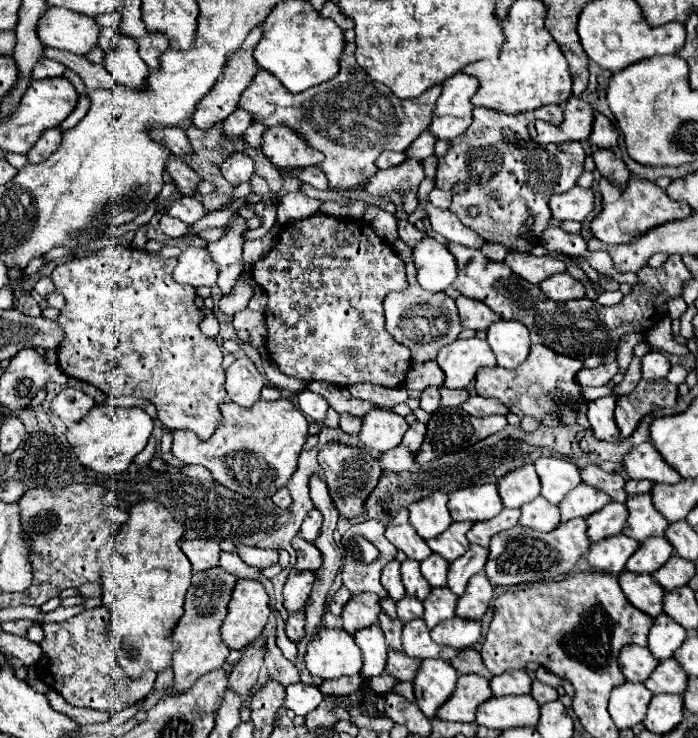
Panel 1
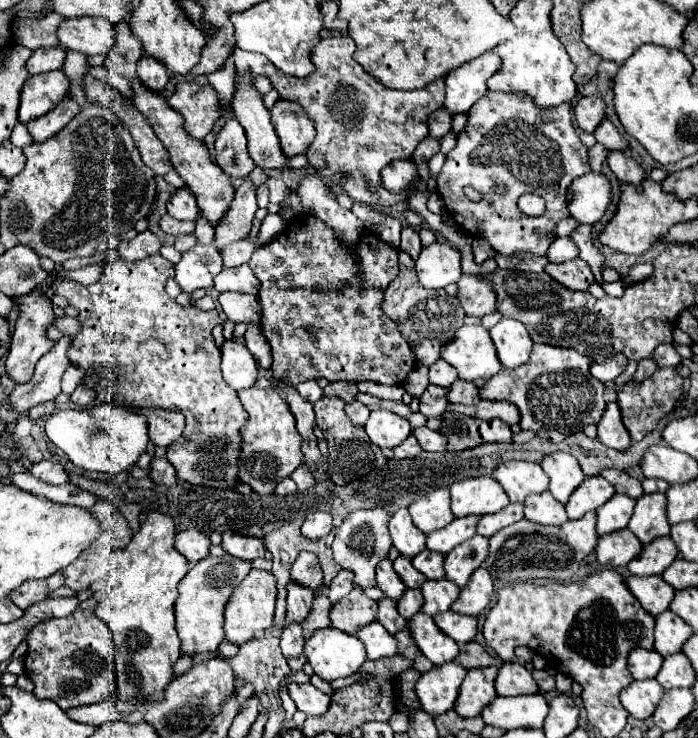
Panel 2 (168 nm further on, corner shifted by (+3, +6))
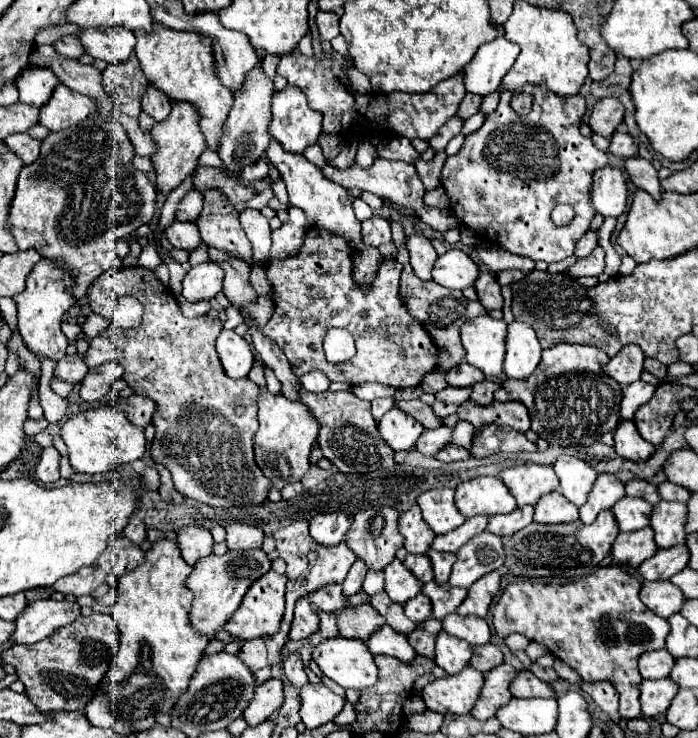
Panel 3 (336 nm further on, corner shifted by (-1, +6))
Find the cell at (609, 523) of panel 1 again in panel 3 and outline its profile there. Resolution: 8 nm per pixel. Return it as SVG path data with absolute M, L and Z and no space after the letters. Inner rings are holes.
M625 496L613 506L613 512L617 516L619 528L623 532L633 532L633 530L641 530L641 528L649 526L653 506L643 498Z

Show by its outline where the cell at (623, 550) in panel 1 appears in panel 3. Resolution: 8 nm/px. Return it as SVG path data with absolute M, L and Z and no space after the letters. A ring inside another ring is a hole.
M651 528L621 532L613 544L611 556L623 566L639 568L643 560L647 560L649 556L653 556L653 552L657 552L657 544L653 536L655 532Z

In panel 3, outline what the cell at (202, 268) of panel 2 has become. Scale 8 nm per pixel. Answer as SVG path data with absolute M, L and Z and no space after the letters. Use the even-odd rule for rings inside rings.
M205 262L199 266L193 266L183 280L183 298L189 302L201 302L211 300L221 290L223 284L223 272L217 268L217 264Z

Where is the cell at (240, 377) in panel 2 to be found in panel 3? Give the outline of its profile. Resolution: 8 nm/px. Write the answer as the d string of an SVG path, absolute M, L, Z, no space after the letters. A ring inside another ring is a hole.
M223 330L217 338L217 354L229 378L247 378L253 366L253 352L243 336L235 330Z

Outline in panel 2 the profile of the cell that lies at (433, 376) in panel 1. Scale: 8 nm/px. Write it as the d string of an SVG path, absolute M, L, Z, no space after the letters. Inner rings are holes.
M437 360L435 364L429 366L429 382L447 388L449 384L453 384L453 380L457 380L457 370L447 364L445 360Z

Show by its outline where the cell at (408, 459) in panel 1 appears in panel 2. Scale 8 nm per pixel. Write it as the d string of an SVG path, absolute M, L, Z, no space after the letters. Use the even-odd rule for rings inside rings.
M413 436L405 438L399 446L393 448L393 456L395 456L395 458L413 458L413 456L417 456L419 452L421 452L421 448L419 448L419 444L417 444L417 440L415 440Z

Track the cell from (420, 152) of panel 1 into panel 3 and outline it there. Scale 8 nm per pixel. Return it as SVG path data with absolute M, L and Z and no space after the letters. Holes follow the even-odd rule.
M465 94L465 98L463 98L463 102L461 102L461 108L459 108L459 116L461 118L471 118L473 114L477 114L479 112L479 106L481 106L481 100L483 100L483 96L475 96L475 94Z

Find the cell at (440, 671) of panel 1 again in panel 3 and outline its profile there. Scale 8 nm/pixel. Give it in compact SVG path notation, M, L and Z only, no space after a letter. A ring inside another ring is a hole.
M467 666L457 676L429 682L423 688L423 700L429 710L439 714L469 714L481 696L485 676Z

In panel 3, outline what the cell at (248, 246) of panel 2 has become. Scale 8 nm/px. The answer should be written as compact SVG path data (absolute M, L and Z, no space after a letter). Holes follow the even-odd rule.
M209 248L209 260L219 264L221 270L225 272L223 294L231 304L243 306L257 302L257 292L249 282L247 264L241 264L241 260L233 260L231 256L225 256L225 252L217 252L217 248Z

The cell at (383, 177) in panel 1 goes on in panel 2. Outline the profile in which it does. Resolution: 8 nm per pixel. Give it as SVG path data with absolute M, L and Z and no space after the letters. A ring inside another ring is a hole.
M427 136L425 140L421 140L421 144L415 148L413 156L411 156L411 162L413 166L417 168L417 174L427 180L429 178L429 168L427 168L427 162L433 154L439 152L439 140L433 140L431 136Z

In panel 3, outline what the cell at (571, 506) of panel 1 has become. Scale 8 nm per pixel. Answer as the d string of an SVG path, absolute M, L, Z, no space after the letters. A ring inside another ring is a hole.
M599 474L593 492L589 494L589 500L579 508L581 522L583 524L593 524L597 514L601 510L613 508L615 502L619 502L625 496L625 484L613 476L613 474Z

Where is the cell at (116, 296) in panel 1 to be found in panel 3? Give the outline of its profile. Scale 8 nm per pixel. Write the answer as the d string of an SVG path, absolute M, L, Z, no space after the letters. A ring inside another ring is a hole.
M141 266L109 270L105 272L105 276L99 276L89 288L89 306L95 314L101 314L105 320L109 320L109 328L91 340L85 360L89 366L101 366L109 360L119 362L125 368L125 382L135 390L135 394L147 396L157 404L153 414L155 438L151 442L151 458L171 472L175 490L185 498L203 502L213 508L249 508L265 504L271 490L271 480L263 476L253 452L253 436L259 426L259 386L249 378L233 380L223 372L219 356L215 352L215 340L223 330L223 322L211 316L193 320L185 318L173 292L163 286L151 270ZM123 296L137 298L145 308L143 322L137 328L123 330L113 322L117 302Z

